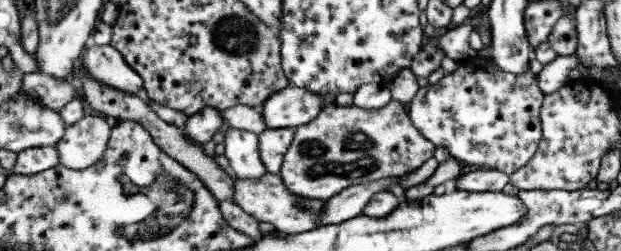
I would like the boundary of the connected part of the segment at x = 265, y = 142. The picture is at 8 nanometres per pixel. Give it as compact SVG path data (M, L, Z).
M291 127L278 130L265 128L258 133L259 159L267 172L278 173L283 154L291 145L292 135Z

